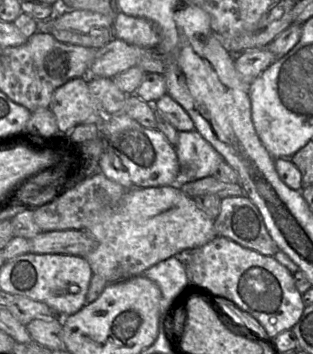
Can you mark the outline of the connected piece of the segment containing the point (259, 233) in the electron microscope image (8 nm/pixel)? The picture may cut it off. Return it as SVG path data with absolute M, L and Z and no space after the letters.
M246 195L221 200L214 229L217 236L228 238L262 255L274 256L279 251L259 209Z

